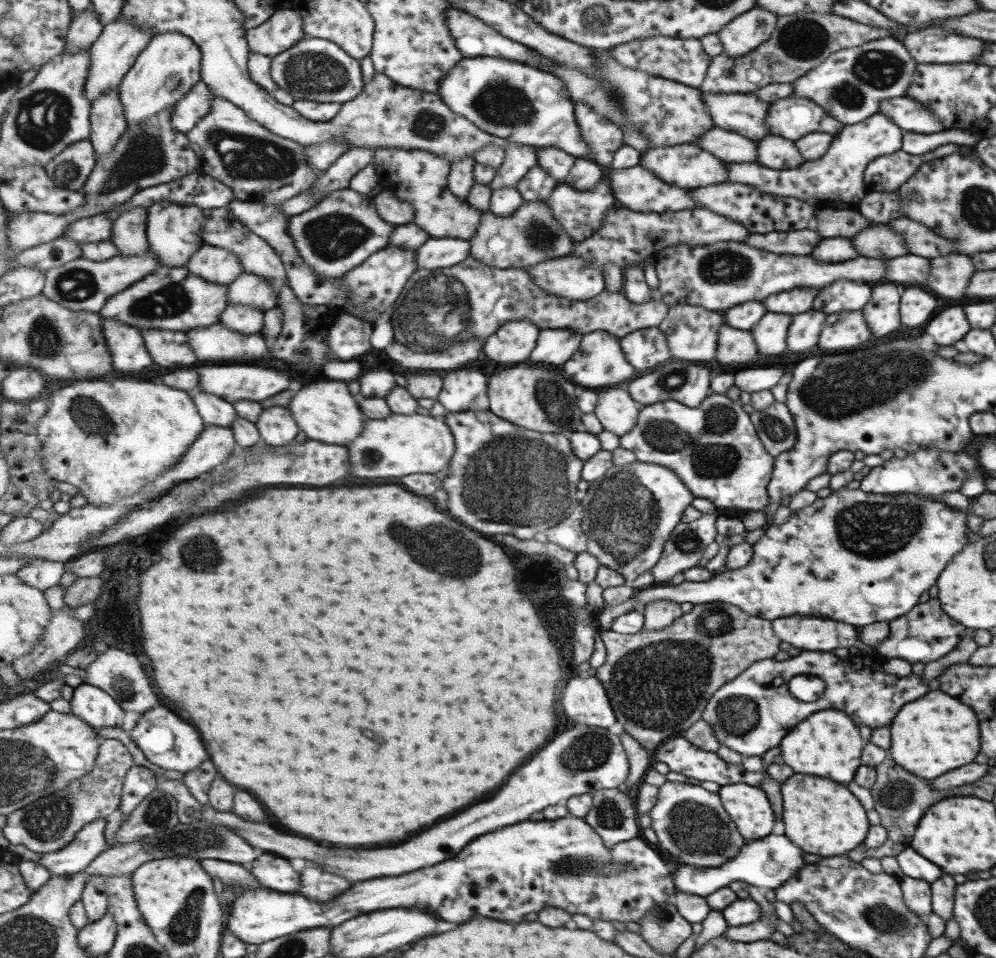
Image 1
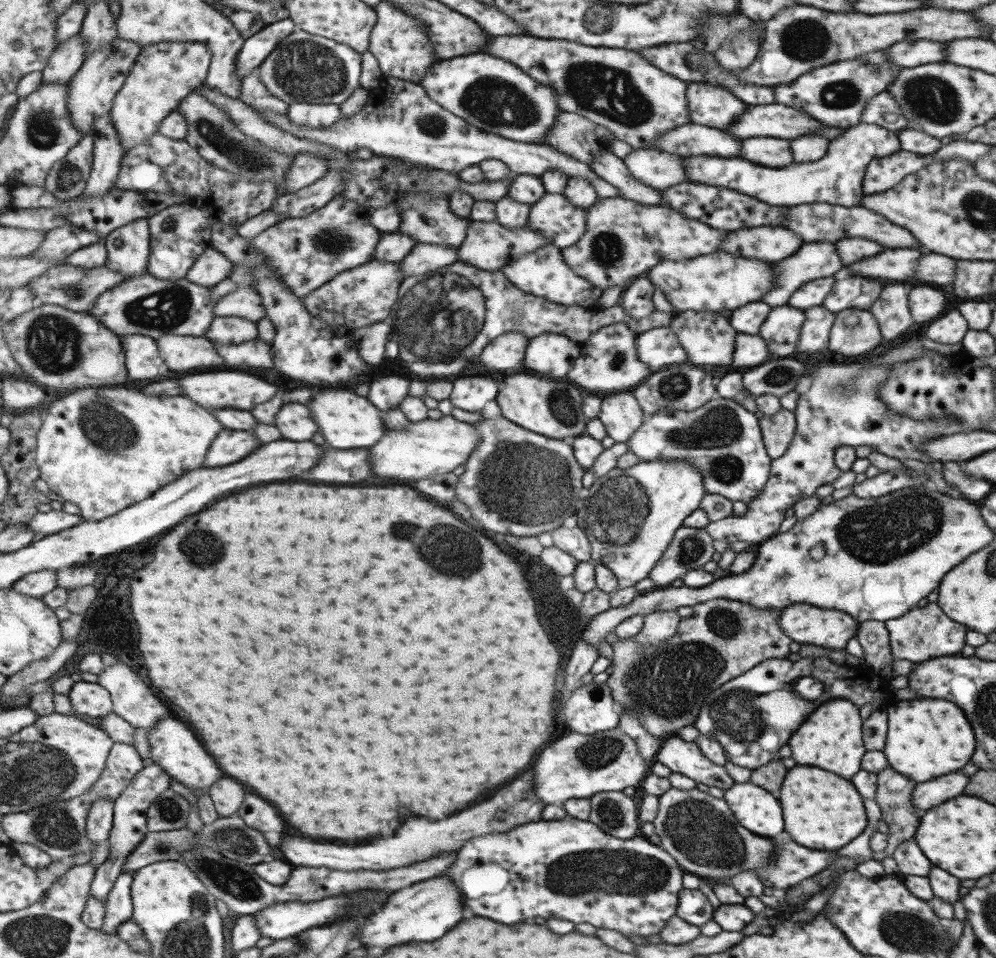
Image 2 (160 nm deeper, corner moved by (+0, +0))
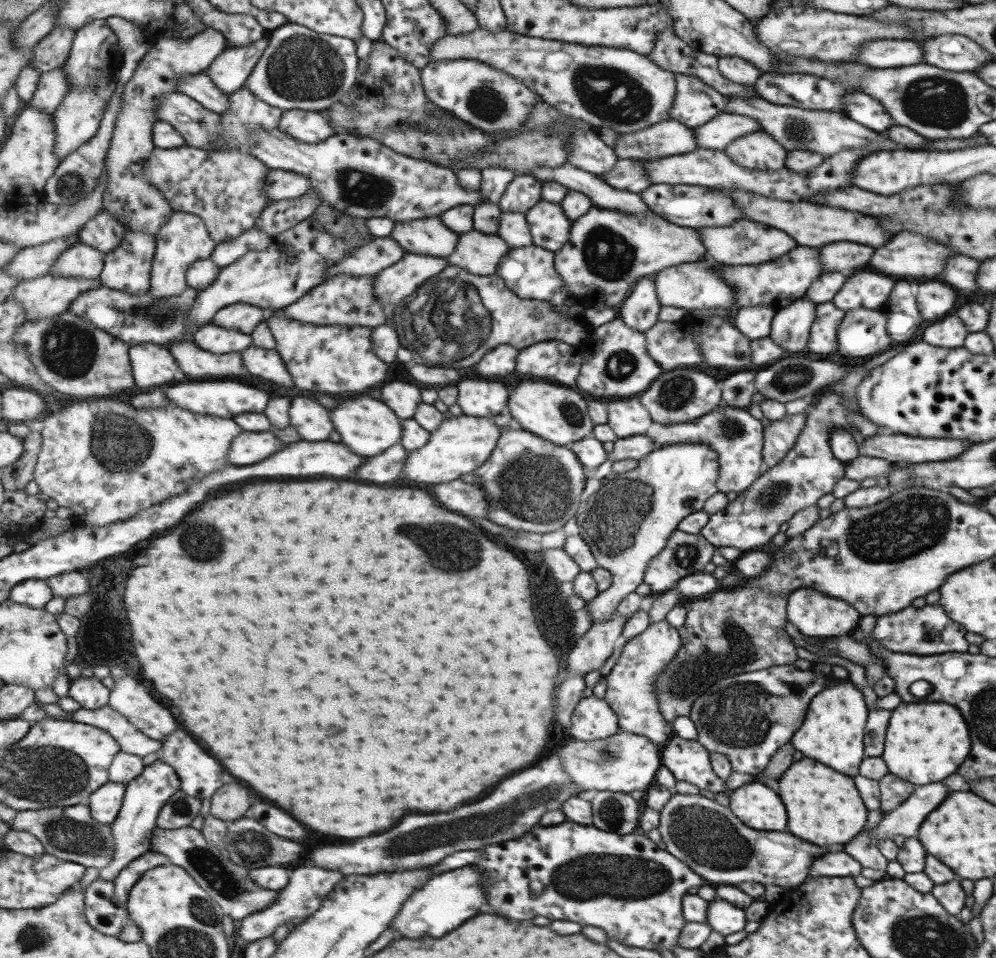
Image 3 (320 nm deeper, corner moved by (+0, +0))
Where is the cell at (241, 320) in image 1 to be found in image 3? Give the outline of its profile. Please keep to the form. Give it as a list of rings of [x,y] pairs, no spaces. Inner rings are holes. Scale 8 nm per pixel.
[[[213,322],[199,329],[193,340],[197,346],[210,350],[213,354],[241,353],[253,344],[251,334],[223,328]]]

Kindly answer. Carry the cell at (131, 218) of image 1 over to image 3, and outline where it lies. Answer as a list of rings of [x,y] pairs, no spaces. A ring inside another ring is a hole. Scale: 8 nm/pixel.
[[[127,230],[123,242],[106,255],[104,271],[99,278],[102,286],[131,294],[148,294],[152,288],[152,264],[156,258],[156,246],[156,236]]]

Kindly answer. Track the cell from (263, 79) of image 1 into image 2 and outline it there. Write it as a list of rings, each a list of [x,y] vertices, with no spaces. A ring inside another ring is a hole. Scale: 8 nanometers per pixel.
[[[257,69],[243,79],[243,94],[240,98],[250,107],[256,106],[256,108],[270,110],[275,114],[286,114],[290,107],[290,104],[273,97],[273,93],[269,93],[269,86],[261,81]]]

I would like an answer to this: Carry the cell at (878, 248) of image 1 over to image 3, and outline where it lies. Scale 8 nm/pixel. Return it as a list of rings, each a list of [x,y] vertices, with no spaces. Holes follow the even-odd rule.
[[[837,242],[837,244],[821,246],[817,254],[819,254],[821,272],[841,272],[867,264],[869,256],[873,254],[873,248],[861,244]]]

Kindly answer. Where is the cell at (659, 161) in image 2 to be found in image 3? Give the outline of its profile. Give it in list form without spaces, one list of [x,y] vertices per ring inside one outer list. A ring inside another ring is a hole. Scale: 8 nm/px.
[[[620,158],[612,171],[599,177],[619,190],[642,193],[652,185],[642,162],[642,159]]]

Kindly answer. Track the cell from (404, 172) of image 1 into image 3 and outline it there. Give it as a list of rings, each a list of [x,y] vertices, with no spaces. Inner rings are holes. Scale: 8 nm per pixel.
[[[430,216],[419,220],[396,221],[391,237],[407,253],[448,258],[456,251],[461,235],[445,225],[440,216]]]

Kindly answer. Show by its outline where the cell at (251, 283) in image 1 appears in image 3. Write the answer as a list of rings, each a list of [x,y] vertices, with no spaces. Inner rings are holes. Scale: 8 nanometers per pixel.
[[[239,303],[221,309],[212,322],[223,328],[252,334],[266,320],[268,311],[252,304]]]

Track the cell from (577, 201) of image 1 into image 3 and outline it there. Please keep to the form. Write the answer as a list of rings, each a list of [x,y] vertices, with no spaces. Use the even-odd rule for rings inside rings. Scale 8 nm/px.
[[[542,199],[526,212],[534,244],[557,252],[568,248],[574,221],[564,211],[562,204]]]

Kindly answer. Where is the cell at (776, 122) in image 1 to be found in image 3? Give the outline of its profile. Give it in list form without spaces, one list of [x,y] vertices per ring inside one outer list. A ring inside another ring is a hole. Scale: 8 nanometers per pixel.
[[[721,112],[700,127],[694,129],[697,148],[722,151],[731,140],[757,130],[756,120],[740,114]]]

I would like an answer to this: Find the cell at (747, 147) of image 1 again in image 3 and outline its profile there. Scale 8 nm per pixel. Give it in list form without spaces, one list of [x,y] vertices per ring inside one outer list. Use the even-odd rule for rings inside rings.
[[[671,119],[648,126],[639,132],[618,134],[614,149],[620,158],[644,161],[687,154],[696,148],[694,129]]]

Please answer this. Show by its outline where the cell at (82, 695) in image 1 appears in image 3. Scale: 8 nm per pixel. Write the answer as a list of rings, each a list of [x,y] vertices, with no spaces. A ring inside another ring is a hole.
[[[80,676],[69,681],[69,695],[82,708],[95,710],[110,704],[112,690],[107,688],[97,677]]]

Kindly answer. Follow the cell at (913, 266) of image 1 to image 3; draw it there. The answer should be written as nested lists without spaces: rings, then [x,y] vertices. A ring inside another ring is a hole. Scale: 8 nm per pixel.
[[[951,256],[949,264],[939,274],[939,280],[961,288],[961,290],[975,290],[975,274],[979,268],[979,260],[969,256]]]

